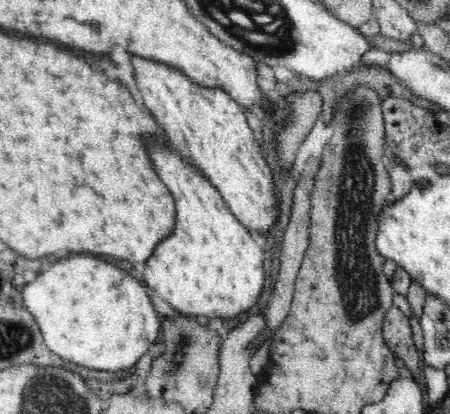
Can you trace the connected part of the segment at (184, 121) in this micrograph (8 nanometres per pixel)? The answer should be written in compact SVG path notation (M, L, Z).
M131 56L137 91L159 126L166 132L171 146L181 154L191 167L197 168L223 196L235 218L247 228L254 229L261 237L269 233L279 219L279 191L273 182L273 173L263 158L259 138L247 124L243 109L221 88L201 86L179 69L155 60Z

